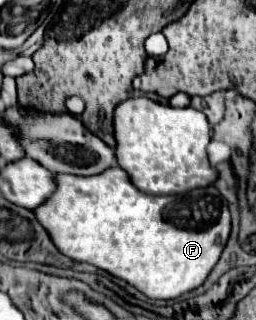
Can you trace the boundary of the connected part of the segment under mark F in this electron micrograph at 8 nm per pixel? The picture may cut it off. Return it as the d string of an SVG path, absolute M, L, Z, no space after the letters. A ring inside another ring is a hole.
M119 165L93 177L57 175L57 191L47 203L35 209L35 215L63 255L105 269L151 299L177 299L201 287L231 235L229 203L215 187L193 189L183 195L151 195L137 189Z

